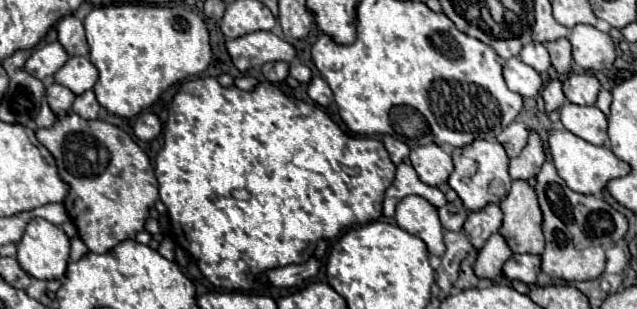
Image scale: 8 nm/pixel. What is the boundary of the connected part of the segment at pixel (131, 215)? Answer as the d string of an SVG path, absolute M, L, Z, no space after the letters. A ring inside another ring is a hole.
M68 113L64 119L58 119L52 127L38 129L36 137L52 153L60 179L70 187L64 207L72 223L76 225L78 237L92 253L106 253L114 249L114 245L126 239L134 239L136 233L144 229L144 223L150 215L150 207L154 207L154 203L158 201L158 181L154 177L154 169L150 165L148 155L134 143L128 133L124 133L116 125L98 119L88 121L78 117L76 113Z

